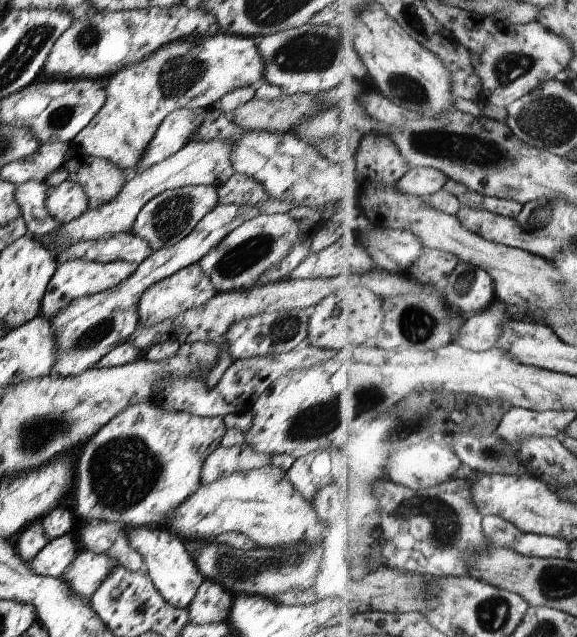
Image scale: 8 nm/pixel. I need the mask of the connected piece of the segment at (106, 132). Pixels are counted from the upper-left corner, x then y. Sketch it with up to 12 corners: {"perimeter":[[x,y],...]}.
{"perimeter":[[259,36],[160,46],[71,145],[130,176],[160,122],[263,79]]}

